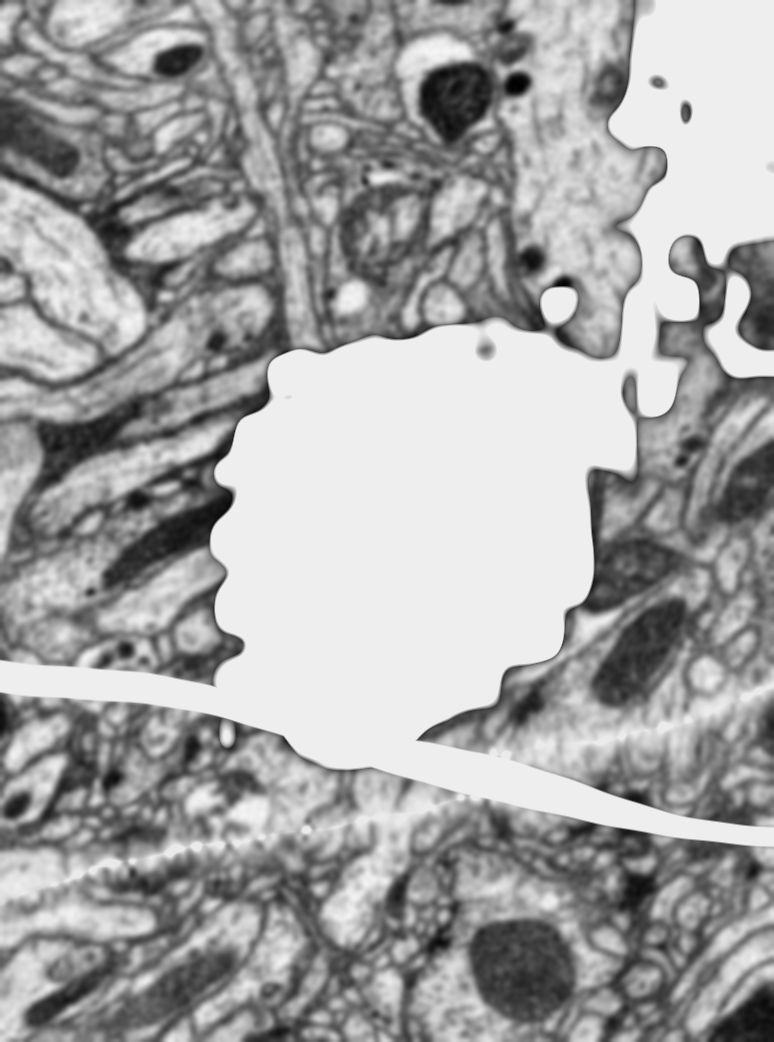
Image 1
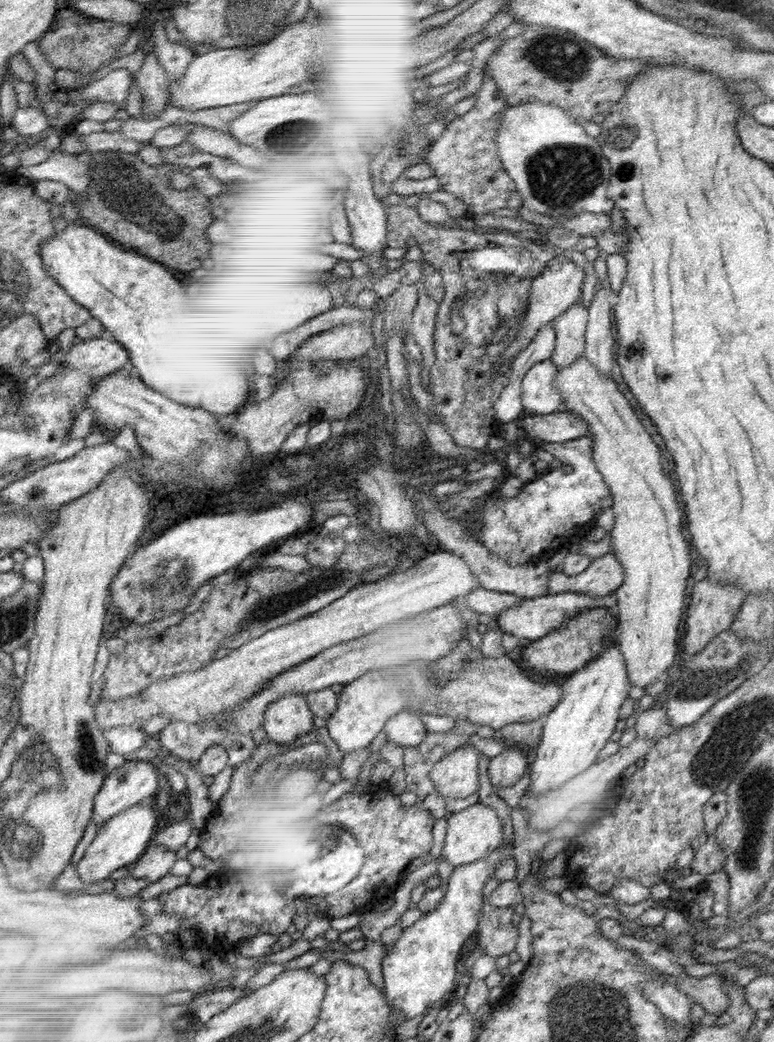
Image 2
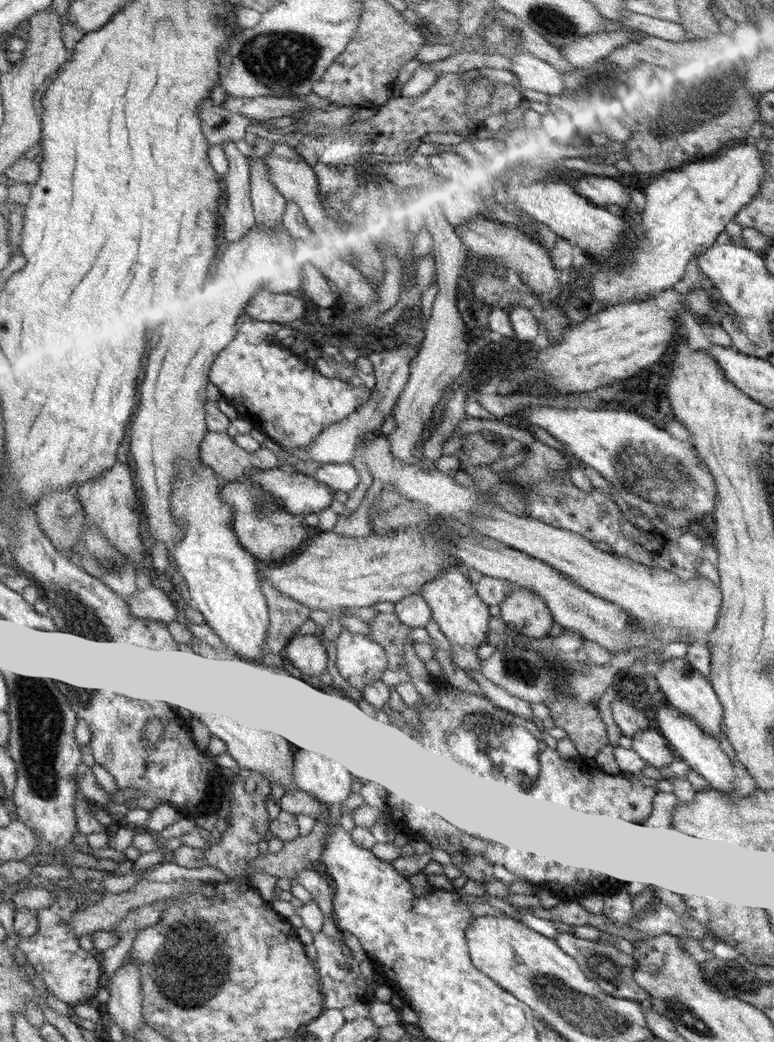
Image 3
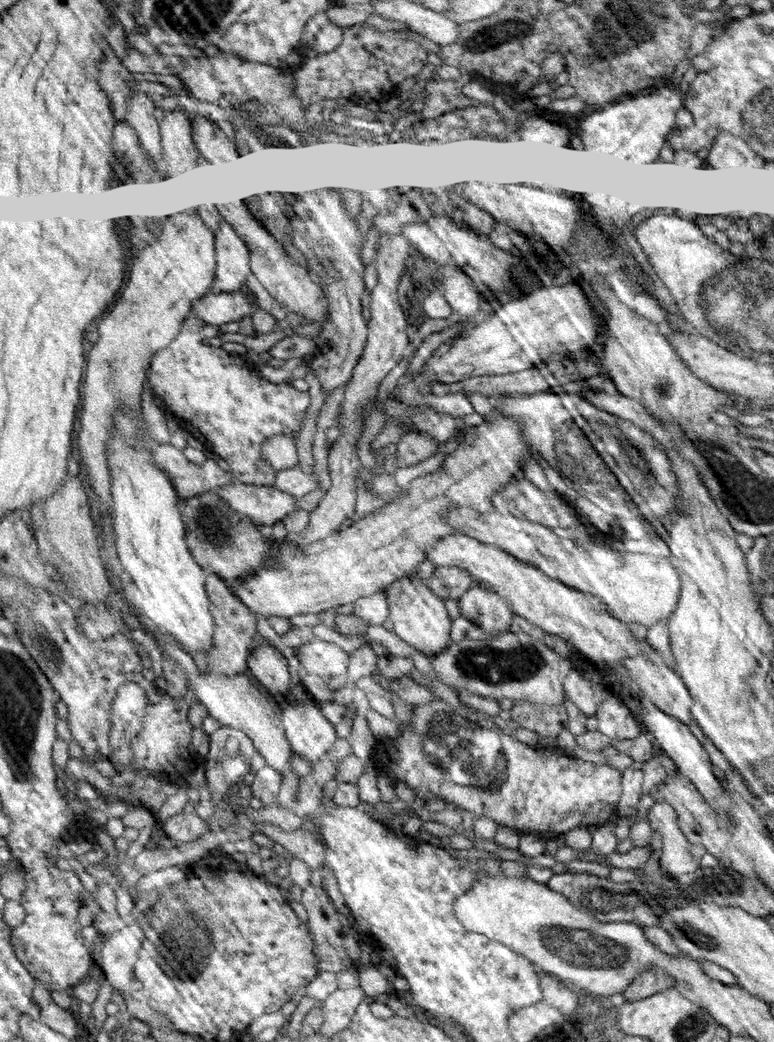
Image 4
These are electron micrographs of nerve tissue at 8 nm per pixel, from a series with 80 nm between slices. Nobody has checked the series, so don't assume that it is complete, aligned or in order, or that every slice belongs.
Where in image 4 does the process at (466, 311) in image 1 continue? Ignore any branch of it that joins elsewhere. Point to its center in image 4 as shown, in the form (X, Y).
(232, 266)

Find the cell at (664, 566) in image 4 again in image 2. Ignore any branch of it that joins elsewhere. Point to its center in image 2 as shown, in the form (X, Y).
(237, 679)

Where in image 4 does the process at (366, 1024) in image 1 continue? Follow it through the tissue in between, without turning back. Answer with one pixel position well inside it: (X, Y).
(337, 1011)

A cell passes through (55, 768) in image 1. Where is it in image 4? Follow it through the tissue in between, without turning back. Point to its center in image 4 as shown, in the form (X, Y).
(679, 745)

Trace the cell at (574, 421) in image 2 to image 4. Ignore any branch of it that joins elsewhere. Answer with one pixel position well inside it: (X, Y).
(217, 308)

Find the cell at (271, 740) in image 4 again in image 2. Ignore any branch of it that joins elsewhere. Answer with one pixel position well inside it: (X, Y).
(550, 811)

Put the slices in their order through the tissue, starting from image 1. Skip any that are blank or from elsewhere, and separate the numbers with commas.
1, 2, 3, 4

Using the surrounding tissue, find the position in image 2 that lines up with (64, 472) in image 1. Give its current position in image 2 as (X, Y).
(162, 542)

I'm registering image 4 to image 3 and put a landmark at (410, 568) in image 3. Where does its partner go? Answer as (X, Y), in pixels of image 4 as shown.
(362, 568)

